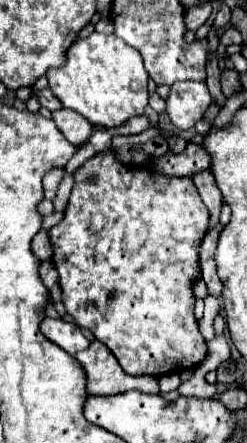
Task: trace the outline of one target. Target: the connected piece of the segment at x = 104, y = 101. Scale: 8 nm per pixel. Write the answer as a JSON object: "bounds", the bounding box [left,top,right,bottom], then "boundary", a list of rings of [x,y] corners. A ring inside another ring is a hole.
{"bounds":[46,33,148,129],"boundary":[[[92,33],[86,39],[78,39],[66,51],[66,63],[62,67],[54,67],[46,73],[50,89],[62,101],[64,107],[84,115],[92,125],[104,125],[108,129],[124,125],[128,119],[144,115],[144,107],[148,105],[148,73],[144,69],[144,61],[138,49],[126,45],[116,35]]]}

